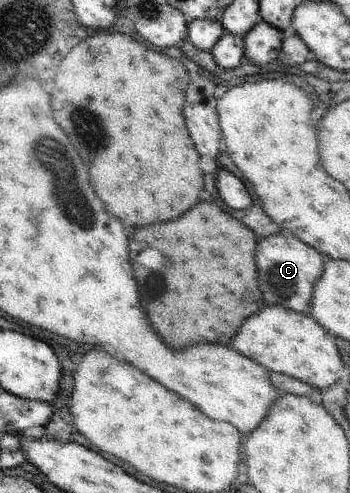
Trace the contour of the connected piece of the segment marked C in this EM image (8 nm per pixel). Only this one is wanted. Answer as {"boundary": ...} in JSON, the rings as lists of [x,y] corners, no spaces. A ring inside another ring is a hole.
{"boundary":[[[288,233],[261,240],[257,244],[255,260],[259,270],[259,290],[263,294],[265,304],[283,306],[301,314],[308,314],[313,288],[323,274],[322,255],[305,241]]]}

